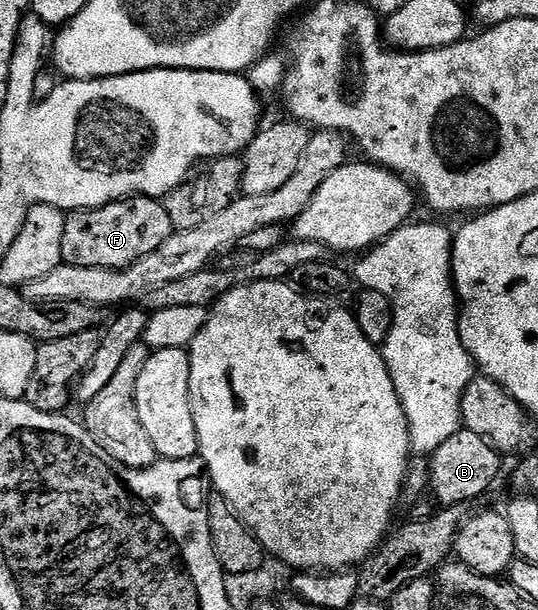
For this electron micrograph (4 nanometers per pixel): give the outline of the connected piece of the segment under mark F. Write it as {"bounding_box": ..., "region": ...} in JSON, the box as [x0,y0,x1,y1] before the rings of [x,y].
{"bounding_box":[61,197,172,269],"region":[[[125,197],[99,209],[71,211],[66,214],[61,240],[62,264],[124,269],[137,263],[137,259],[145,259],[149,251],[157,251],[172,232],[166,204],[154,197]]]}

